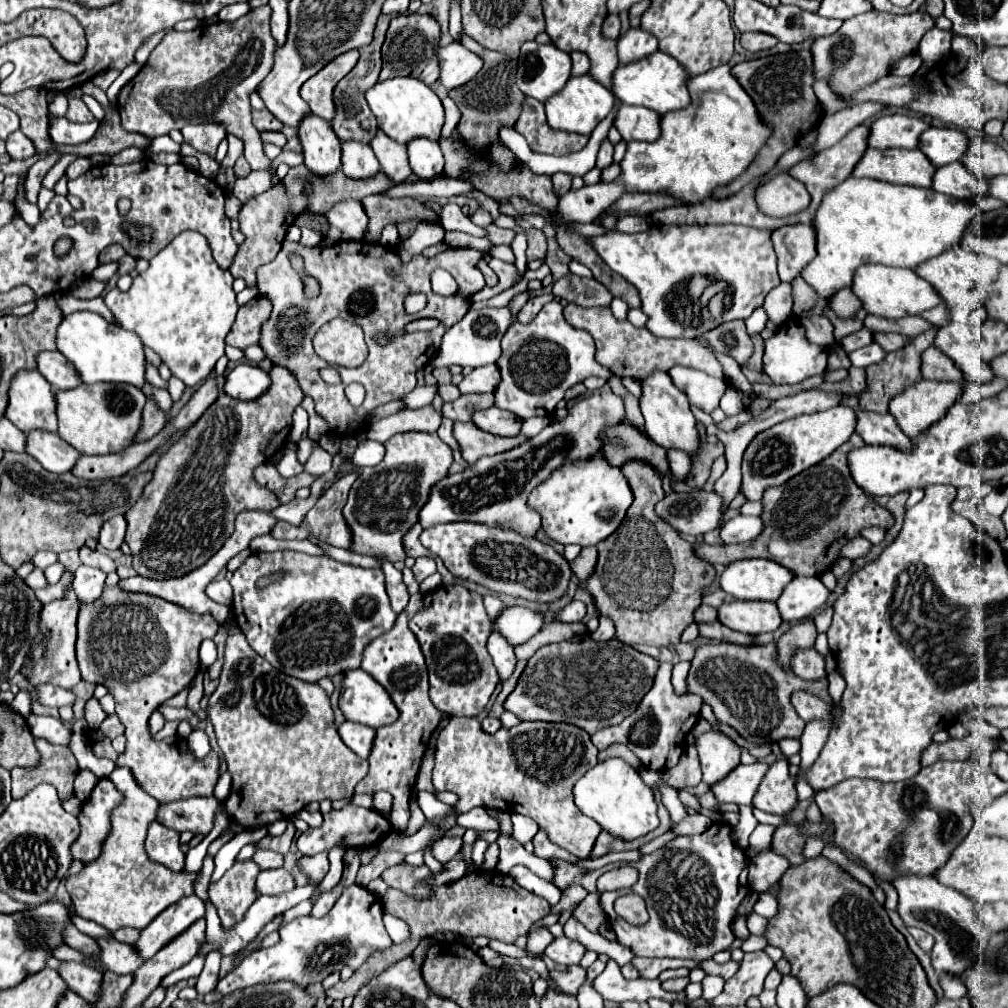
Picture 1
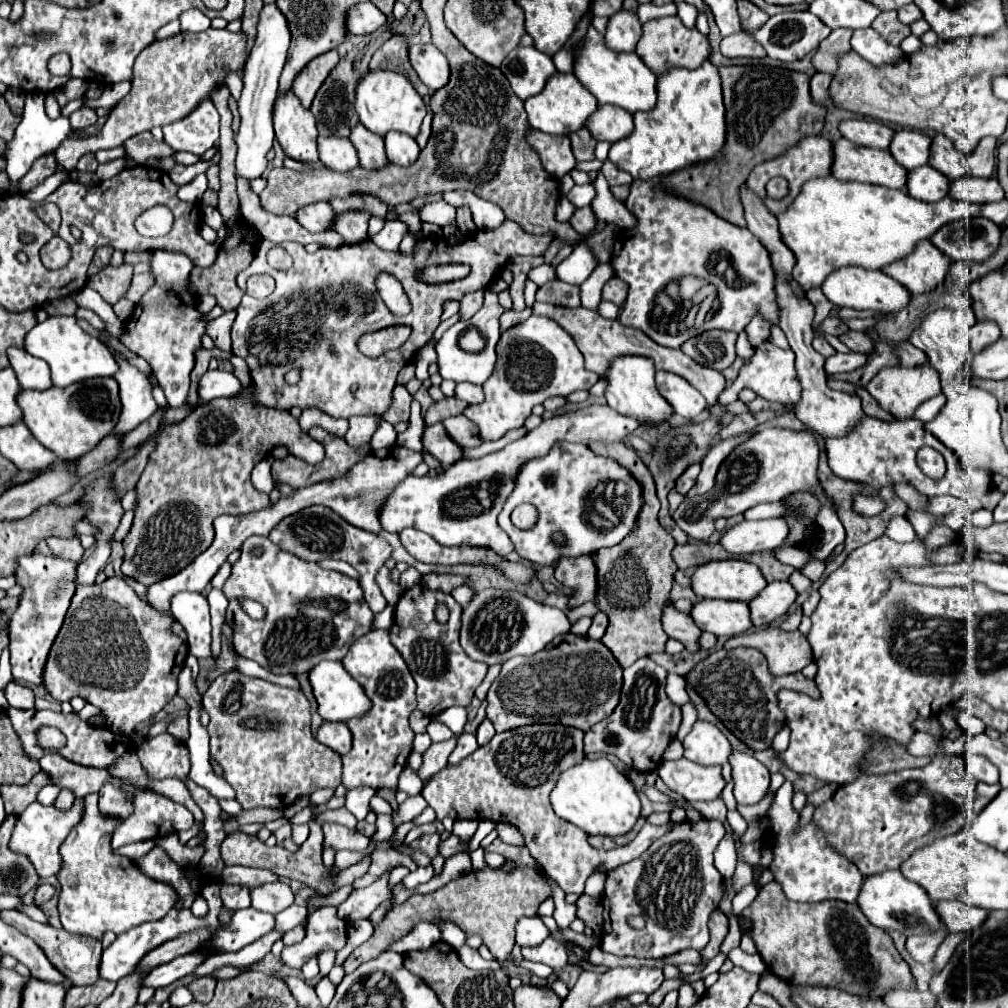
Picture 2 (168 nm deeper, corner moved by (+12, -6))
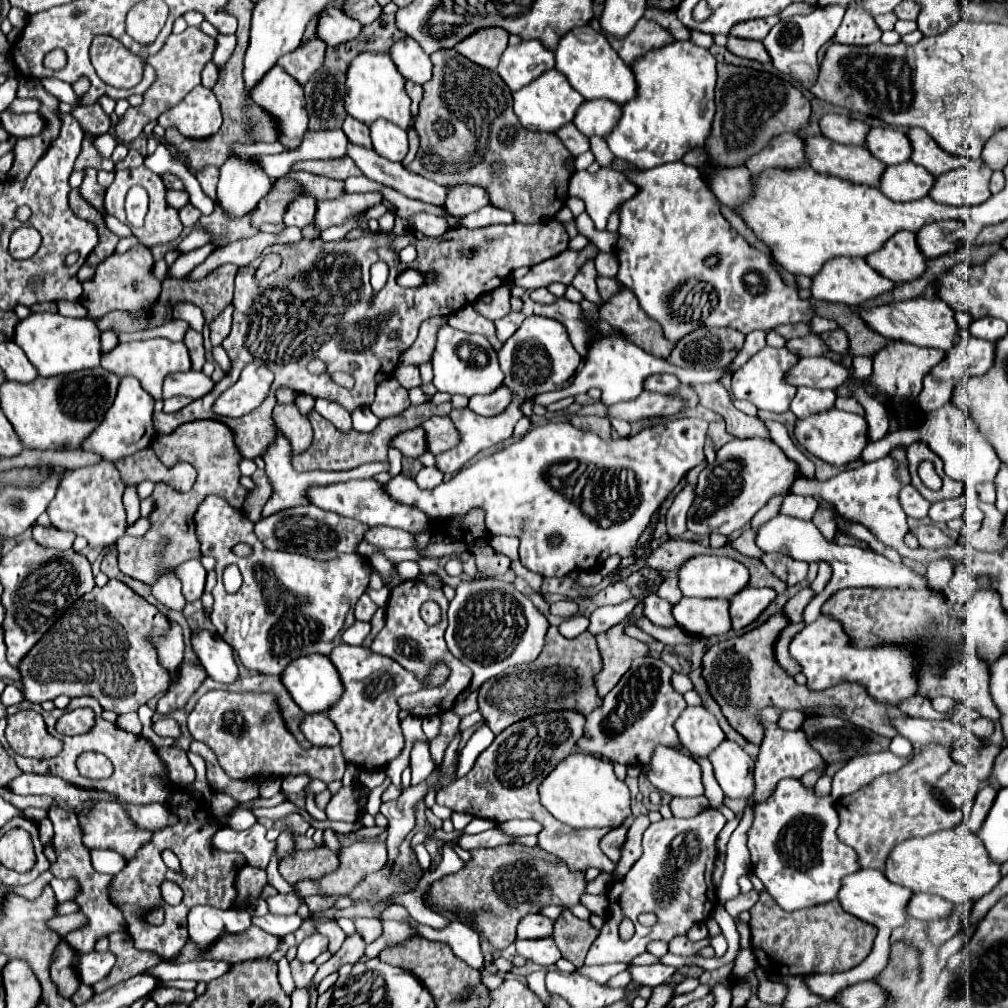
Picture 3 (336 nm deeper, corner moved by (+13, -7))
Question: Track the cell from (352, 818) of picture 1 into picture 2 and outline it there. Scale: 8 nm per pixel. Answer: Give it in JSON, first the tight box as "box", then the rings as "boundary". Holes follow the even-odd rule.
{"box":[315,807,357,827],"boundary":[[[341,807],[341,809],[335,809],[335,811],[325,811],[325,813],[321,813],[321,815],[317,815],[317,819],[315,819],[319,825],[323,825],[323,823],[339,823],[339,825],[345,825],[345,827],[357,827],[357,819],[355,819],[355,815],[353,813],[349,813],[345,807]]]}

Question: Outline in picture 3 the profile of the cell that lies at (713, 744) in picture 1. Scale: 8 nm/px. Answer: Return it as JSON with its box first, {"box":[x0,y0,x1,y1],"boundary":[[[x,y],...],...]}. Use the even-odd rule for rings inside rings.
{"box":[674,704,726,756],"boundary":[[[702,704],[686,706],[674,722],[674,730],[678,732],[682,746],[696,756],[708,756],[710,750],[714,750],[714,746],[726,738],[716,716],[710,714]]]}

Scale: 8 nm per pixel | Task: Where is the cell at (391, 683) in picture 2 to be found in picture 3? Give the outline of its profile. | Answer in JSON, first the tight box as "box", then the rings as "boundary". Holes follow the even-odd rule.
{"box":[326,644,450,768],"boundary":[[[338,644],[330,652],[330,660],[336,666],[344,692],[342,698],[326,712],[328,718],[336,724],[342,736],[342,752],[346,762],[352,762],[360,768],[382,768],[394,760],[404,750],[404,734],[398,722],[398,698],[402,694],[418,692],[424,686],[437,687],[448,680],[450,668],[438,662],[424,683],[416,678],[410,670],[404,670],[392,658],[374,654],[370,648]]]}

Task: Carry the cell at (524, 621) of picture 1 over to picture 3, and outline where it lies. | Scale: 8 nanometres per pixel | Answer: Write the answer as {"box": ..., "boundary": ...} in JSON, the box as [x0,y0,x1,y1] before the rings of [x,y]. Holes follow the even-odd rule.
{"box":[446,578,546,688],"boundary":[[[480,578],[458,584],[448,608],[446,644],[472,670],[472,686],[480,688],[488,678],[502,674],[504,668],[534,662],[542,652],[546,630],[546,616],[512,584],[500,578]]]}

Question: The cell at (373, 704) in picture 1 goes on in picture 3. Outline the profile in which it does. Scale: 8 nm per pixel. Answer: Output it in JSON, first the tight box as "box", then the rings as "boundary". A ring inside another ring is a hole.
{"box":[280,654,342,712],"boundary":[[[310,654],[310,656],[300,656],[296,660],[292,660],[280,674],[280,680],[284,684],[284,688],[290,692],[292,700],[306,712],[326,712],[330,706],[334,706],[334,702],[338,702],[338,698],[342,696],[342,682],[338,678],[338,672],[334,668],[334,664],[330,662],[328,656],[322,654]]]}

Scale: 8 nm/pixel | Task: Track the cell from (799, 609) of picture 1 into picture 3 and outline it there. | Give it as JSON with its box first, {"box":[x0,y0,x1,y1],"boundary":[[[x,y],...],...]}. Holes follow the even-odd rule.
{"box":[730,588,776,630],"boundary":[[[742,588],[734,598],[730,598],[730,620],[732,630],[742,630],[754,622],[760,612],[776,598],[776,592],[770,588]]]}

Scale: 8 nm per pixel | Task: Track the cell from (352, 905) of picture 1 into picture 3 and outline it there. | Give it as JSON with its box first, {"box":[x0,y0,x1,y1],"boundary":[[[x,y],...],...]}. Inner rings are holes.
{"box":[298,934,328,962],"boundary":[[[312,934],[298,944],[298,960],[312,962],[328,948],[328,938],[322,934]]]}

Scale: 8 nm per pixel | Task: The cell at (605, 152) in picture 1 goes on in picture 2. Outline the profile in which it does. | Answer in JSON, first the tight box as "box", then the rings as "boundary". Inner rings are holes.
{"box":[569,127,597,163],"boundary":[[[585,127],[579,129],[579,133],[573,133],[569,139],[571,139],[571,145],[573,145],[573,155],[575,155],[575,159],[579,163],[595,159],[595,145],[597,145],[597,141]]]}

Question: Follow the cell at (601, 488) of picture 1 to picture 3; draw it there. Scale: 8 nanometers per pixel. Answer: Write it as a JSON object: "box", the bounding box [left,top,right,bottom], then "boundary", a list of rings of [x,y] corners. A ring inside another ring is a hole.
{"box":[382,418,708,578],"boundary":[[[676,418],[672,422],[644,428],[628,438],[612,438],[610,442],[604,442],[598,434],[578,430],[568,422],[548,422],[532,428],[512,446],[462,468],[452,480],[442,482],[432,490],[422,490],[414,480],[404,476],[394,476],[382,486],[390,498],[418,508],[430,520],[452,520],[466,516],[472,508],[482,508],[484,524],[490,534],[516,536],[520,540],[522,566],[542,576],[562,578],[572,570],[596,572],[614,554],[622,558],[632,556],[640,536],[666,496],[678,486],[688,470],[706,460],[702,452],[706,432],[708,422],[702,418]],[[552,536],[560,536],[558,546],[550,544]]]}

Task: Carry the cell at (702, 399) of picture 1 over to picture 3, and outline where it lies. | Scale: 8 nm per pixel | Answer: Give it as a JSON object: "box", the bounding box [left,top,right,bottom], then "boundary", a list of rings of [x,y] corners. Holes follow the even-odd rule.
{"box":[644,374,680,394],"boundary":[[[652,374],[644,380],[644,390],[660,392],[660,394],[674,394],[678,390],[680,382],[672,374]]]}

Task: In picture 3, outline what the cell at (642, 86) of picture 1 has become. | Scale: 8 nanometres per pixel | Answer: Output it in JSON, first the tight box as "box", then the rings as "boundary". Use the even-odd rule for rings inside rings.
{"box":[554,26,636,104],"boundary":[[[580,26],[566,32],[554,50],[556,70],[560,70],[574,90],[578,90],[586,100],[592,98],[608,98],[616,104],[626,104],[636,94],[634,74],[628,64],[624,64],[618,54],[612,50],[604,34],[594,30],[592,26]]]}

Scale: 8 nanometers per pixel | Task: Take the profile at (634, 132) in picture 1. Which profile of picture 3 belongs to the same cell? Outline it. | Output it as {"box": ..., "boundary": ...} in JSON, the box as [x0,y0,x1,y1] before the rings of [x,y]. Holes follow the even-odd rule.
{"box":[574,98,620,136],"boundary":[[[606,98],[598,100],[584,100],[578,112],[574,114],[574,126],[584,136],[606,136],[610,130],[618,124],[620,106],[616,102],[610,102]]]}

